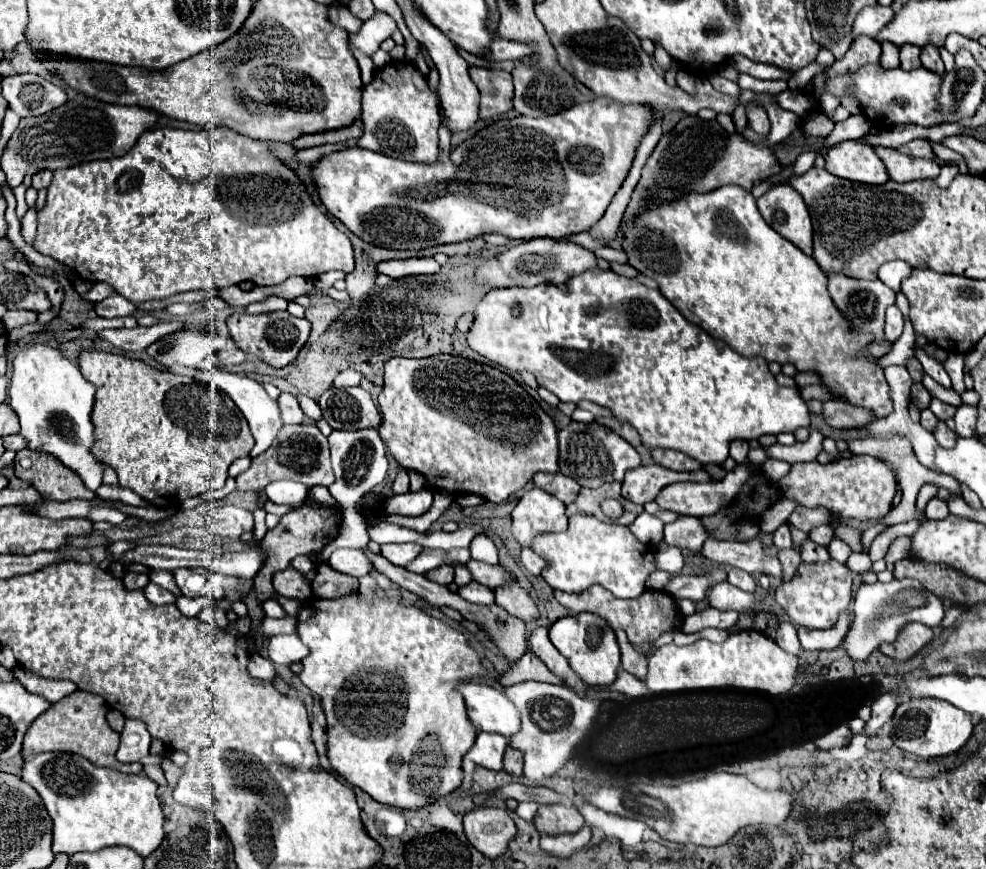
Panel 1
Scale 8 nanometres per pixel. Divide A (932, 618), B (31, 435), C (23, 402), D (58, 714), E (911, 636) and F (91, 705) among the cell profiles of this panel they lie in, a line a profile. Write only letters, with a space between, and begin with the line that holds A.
A
B C
D F
E

